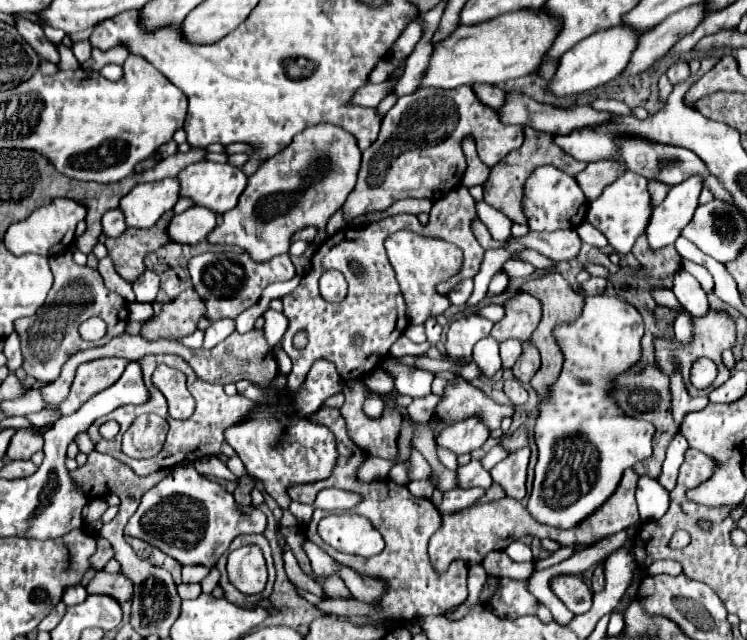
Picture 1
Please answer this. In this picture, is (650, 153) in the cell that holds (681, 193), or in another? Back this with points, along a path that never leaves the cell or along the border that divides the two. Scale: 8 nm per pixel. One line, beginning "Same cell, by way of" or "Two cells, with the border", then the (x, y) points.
Two cells, with the border (671, 187), (675, 186), (676, 184), (681, 184), (684, 180), (687, 180), (689, 177), (698, 175), (701, 178), (701, 185), (703, 186), (703, 189)

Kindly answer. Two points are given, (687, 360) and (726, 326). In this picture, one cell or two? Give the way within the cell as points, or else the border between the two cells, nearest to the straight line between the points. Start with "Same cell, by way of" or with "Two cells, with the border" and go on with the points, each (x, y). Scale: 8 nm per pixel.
Same cell, by way of (705, 335)

